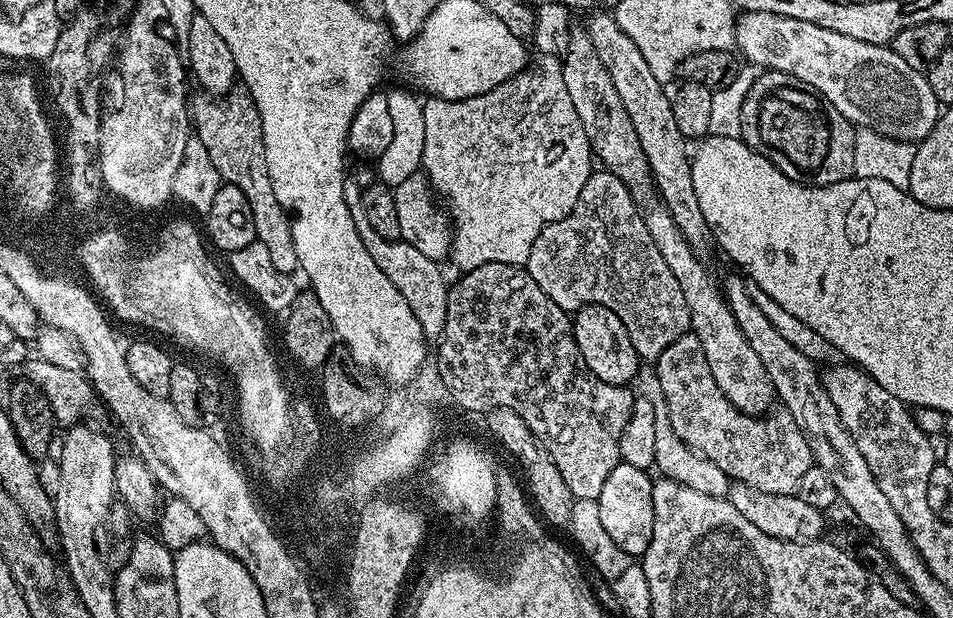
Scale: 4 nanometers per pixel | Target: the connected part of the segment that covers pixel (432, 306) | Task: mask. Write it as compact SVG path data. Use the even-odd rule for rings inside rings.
M348 178L344 181L344 197L346 206L350 210L350 218L354 218L354 226L358 230L358 238L362 238L362 246L366 246L366 251L370 258L374 258L374 263L378 265L378 270L394 282L398 294L410 302L410 310L414 310L414 318L418 318L418 326L422 326L425 337L439 338L444 332L446 322L446 306L448 305L449 281L444 281L444 276L440 273L441 265L437 261L426 258L422 250L418 250L407 240L387 240L370 226L370 221L366 219L366 206L362 206L360 197L362 188L355 179Z

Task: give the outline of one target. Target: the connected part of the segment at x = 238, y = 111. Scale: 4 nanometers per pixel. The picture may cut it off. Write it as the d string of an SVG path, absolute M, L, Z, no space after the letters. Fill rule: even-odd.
M233 90L227 96L217 97L200 94L197 100L195 97L191 101L190 116L194 121L195 139L206 146L210 162L214 162L214 170L218 170L221 181L238 186L238 190L246 194L246 202L250 202L250 210L254 213L256 239L262 242L262 246L266 246L266 251L270 253L270 262L274 262L277 270L295 273L300 263L298 250L294 250L292 222L290 214L280 205L274 194L270 170L266 166L266 146L258 106L254 106L244 90Z

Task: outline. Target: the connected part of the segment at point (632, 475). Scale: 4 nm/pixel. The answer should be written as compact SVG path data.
M623 462L616 464L614 470L610 470L610 478L606 478L606 483L602 485L602 494L596 500L598 515L602 518L602 527L606 529L606 534L610 534L610 538L614 538L614 542L633 558L643 557L654 534L654 480L648 475L645 469L638 466Z

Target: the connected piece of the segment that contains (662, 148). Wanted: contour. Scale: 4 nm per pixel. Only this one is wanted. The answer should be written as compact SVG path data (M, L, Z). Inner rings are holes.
M596 10L589 16L592 17L586 25L588 37L602 66L610 70L610 79L618 90L618 98L622 98L622 106L626 106L630 122L634 122L634 134L638 134L638 142L642 142L642 150L652 171L654 188L660 191L659 199L670 210L674 222L678 222L678 230L682 230L686 242L690 242L696 255L708 258L712 248L714 252L712 228L702 214L702 206L698 206L698 194L694 194L690 144L676 125L672 97L666 91L665 85L660 84L658 78L654 78L646 58L642 58L642 50L638 50L638 46L634 46L634 41L630 39L630 34L626 34L622 26L618 26L611 11Z

